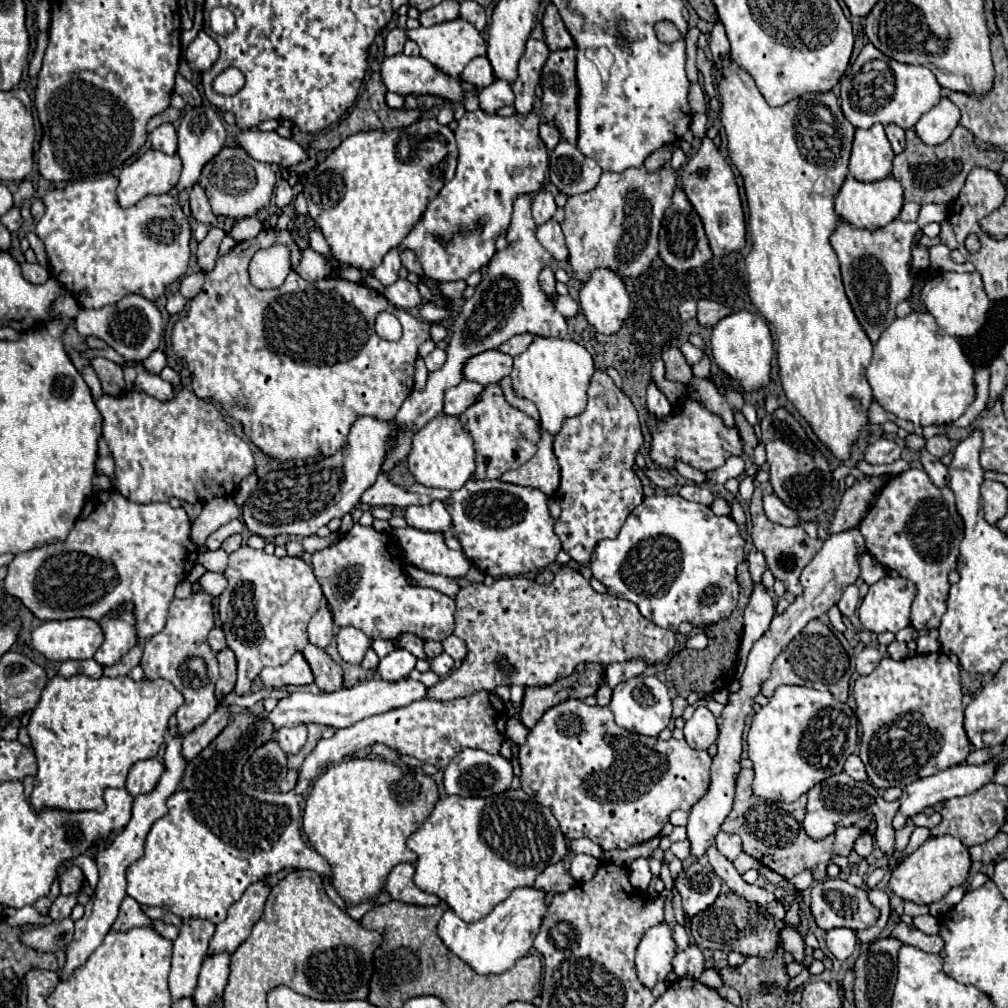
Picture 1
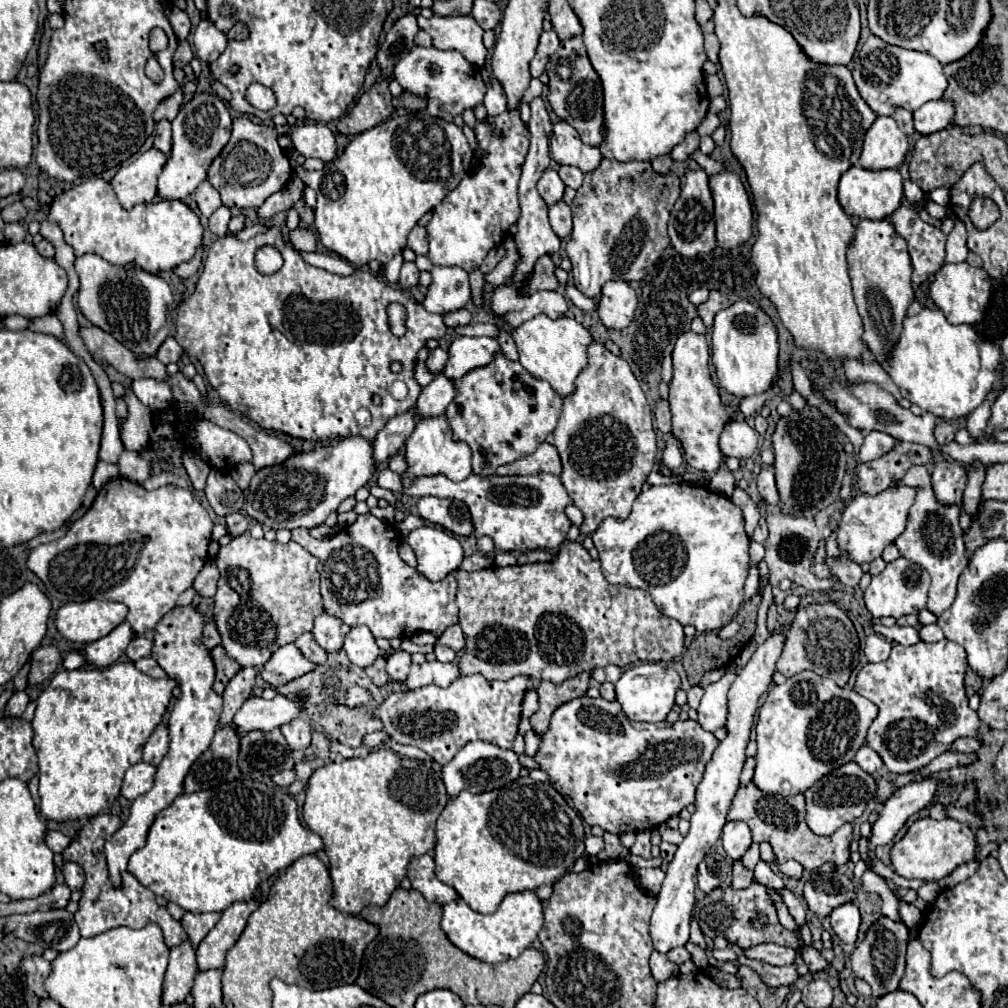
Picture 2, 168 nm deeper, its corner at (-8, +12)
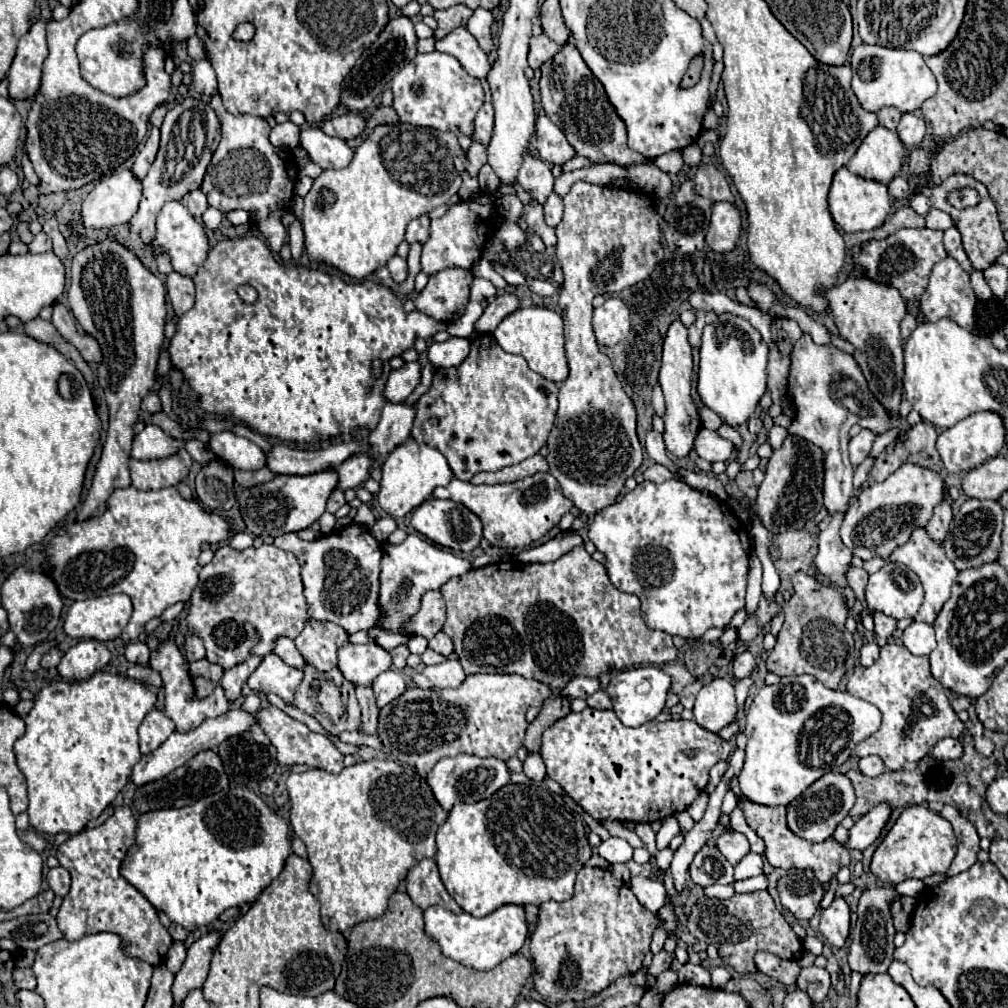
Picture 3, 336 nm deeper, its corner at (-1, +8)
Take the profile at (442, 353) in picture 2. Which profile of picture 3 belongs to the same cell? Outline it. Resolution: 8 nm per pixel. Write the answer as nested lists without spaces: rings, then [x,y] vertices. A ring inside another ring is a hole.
[[[405,362],[401,368],[391,370],[383,388],[385,400],[393,404],[403,402],[419,384],[419,378],[421,378],[421,366],[417,362]]]

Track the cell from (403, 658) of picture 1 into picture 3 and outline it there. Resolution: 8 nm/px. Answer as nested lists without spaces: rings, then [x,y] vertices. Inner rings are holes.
[[[389,668],[383,672],[375,682],[373,682],[373,692],[375,692],[375,704],[377,708],[387,706],[395,698],[399,698],[405,692],[405,680],[399,670]]]

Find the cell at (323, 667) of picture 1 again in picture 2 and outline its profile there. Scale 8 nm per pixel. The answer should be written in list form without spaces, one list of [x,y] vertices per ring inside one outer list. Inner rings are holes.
[[[304,632],[294,644],[296,644],[296,646],[302,650],[302,654],[304,654],[310,662],[314,662],[314,664],[324,664],[326,658],[328,658],[328,652],[324,652],[324,648],[320,648],[320,644],[316,644],[312,632]]]

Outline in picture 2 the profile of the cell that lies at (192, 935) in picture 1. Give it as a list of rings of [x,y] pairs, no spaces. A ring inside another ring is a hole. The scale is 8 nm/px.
[[[184,940],[178,948],[172,948],[170,952],[170,964],[166,970],[166,980],[164,980],[162,1004],[182,1002],[190,994],[196,974],[198,974],[196,948],[192,946],[190,940]]]

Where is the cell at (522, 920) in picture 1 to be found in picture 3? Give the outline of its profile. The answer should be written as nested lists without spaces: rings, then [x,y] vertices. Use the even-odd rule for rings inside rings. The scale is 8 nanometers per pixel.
[[[515,904],[501,906],[493,914],[483,918],[475,918],[467,912],[453,914],[443,906],[429,906],[423,912],[423,920],[425,920],[427,936],[441,946],[441,952],[447,958],[477,970],[491,970],[511,954],[517,954],[529,936],[525,910],[523,906],[515,906]]]

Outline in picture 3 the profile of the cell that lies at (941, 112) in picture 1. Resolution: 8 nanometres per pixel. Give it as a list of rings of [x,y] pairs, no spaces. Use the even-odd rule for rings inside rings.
[[[913,112],[903,114],[903,118],[897,124],[897,136],[907,148],[915,148],[925,138],[925,122]]]

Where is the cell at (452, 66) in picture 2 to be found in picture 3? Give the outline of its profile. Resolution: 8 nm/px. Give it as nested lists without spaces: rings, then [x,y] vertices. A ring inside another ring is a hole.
[[[443,52],[417,54],[393,76],[391,90],[393,90],[393,108],[399,116],[399,122],[435,128],[441,132],[471,136],[475,114],[483,106],[481,82],[469,76],[461,68],[457,58]]]

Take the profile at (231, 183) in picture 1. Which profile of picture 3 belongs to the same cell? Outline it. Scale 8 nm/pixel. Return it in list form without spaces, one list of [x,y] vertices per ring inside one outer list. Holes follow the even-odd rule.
[[[215,94],[209,104],[217,112],[217,118],[221,122],[221,142],[207,168],[201,192],[207,196],[209,206],[221,210],[223,214],[235,208],[249,210],[253,214],[253,224],[264,236],[268,246],[273,252],[279,253],[287,238],[287,228],[281,224],[281,218],[289,210],[295,194],[295,162],[293,158],[289,158],[287,166],[287,162],[279,156],[277,148],[269,142],[271,128],[263,118],[249,114],[229,114],[221,104],[219,94]]]

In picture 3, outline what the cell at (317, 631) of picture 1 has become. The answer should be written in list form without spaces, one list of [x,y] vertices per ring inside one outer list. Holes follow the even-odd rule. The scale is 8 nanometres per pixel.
[[[313,618],[295,638],[295,646],[299,648],[305,662],[315,666],[319,672],[327,672],[337,666],[337,648],[345,642],[347,632],[341,626]]]

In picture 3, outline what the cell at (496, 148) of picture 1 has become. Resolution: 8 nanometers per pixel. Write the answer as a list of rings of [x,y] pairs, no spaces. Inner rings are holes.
[[[475,200],[459,202],[455,204],[443,218],[437,218],[431,222],[431,236],[423,246],[421,252],[421,270],[425,274],[435,274],[443,268],[463,268],[469,270],[475,260],[481,258],[483,254],[483,244],[485,244],[485,234],[479,230],[481,220],[493,220],[493,208],[481,206]]]

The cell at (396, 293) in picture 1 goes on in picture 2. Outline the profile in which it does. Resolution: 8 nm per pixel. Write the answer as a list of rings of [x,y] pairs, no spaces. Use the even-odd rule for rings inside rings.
[[[404,262],[398,284],[402,288],[412,288],[412,286],[418,286],[418,278],[420,278],[420,270],[416,268],[416,264],[414,262]]]

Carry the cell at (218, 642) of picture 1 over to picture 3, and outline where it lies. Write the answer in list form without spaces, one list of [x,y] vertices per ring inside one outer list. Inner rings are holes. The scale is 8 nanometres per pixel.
[[[191,634],[185,636],[185,658],[187,658],[187,662],[195,662],[195,660],[205,658],[205,648],[203,648],[201,638],[191,636]]]

